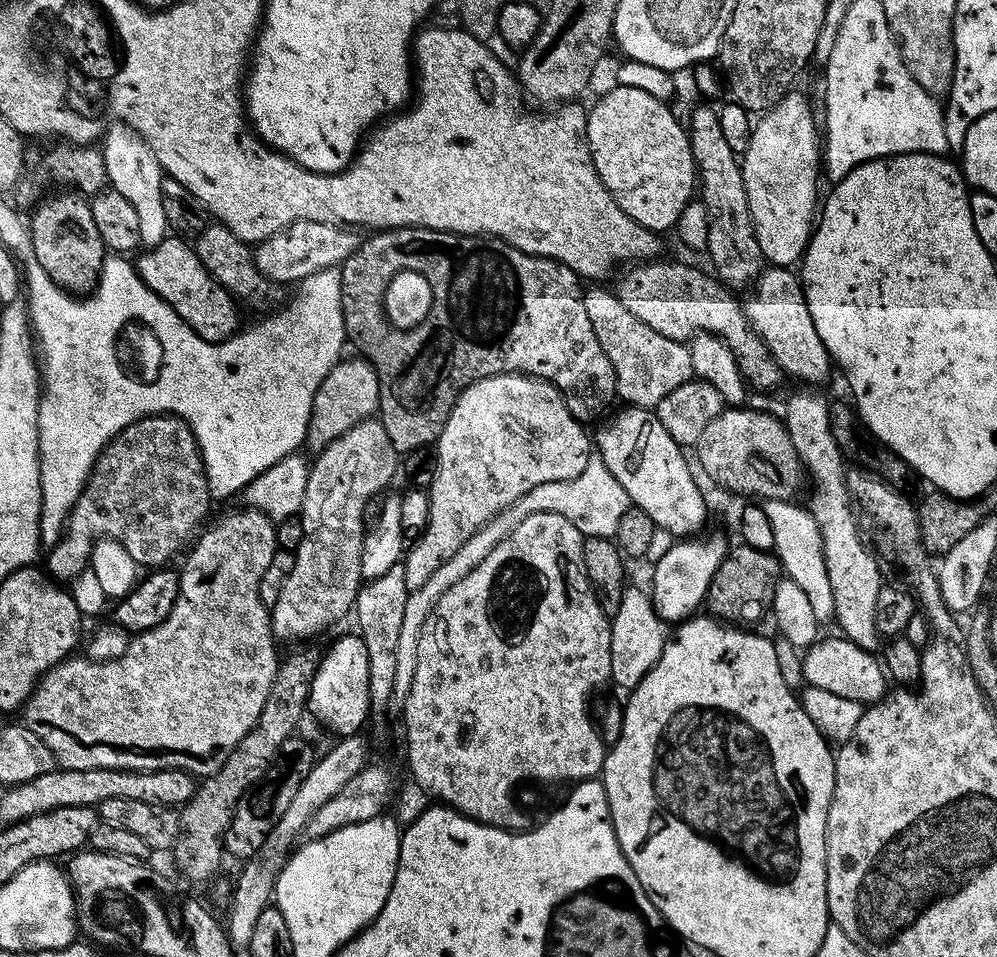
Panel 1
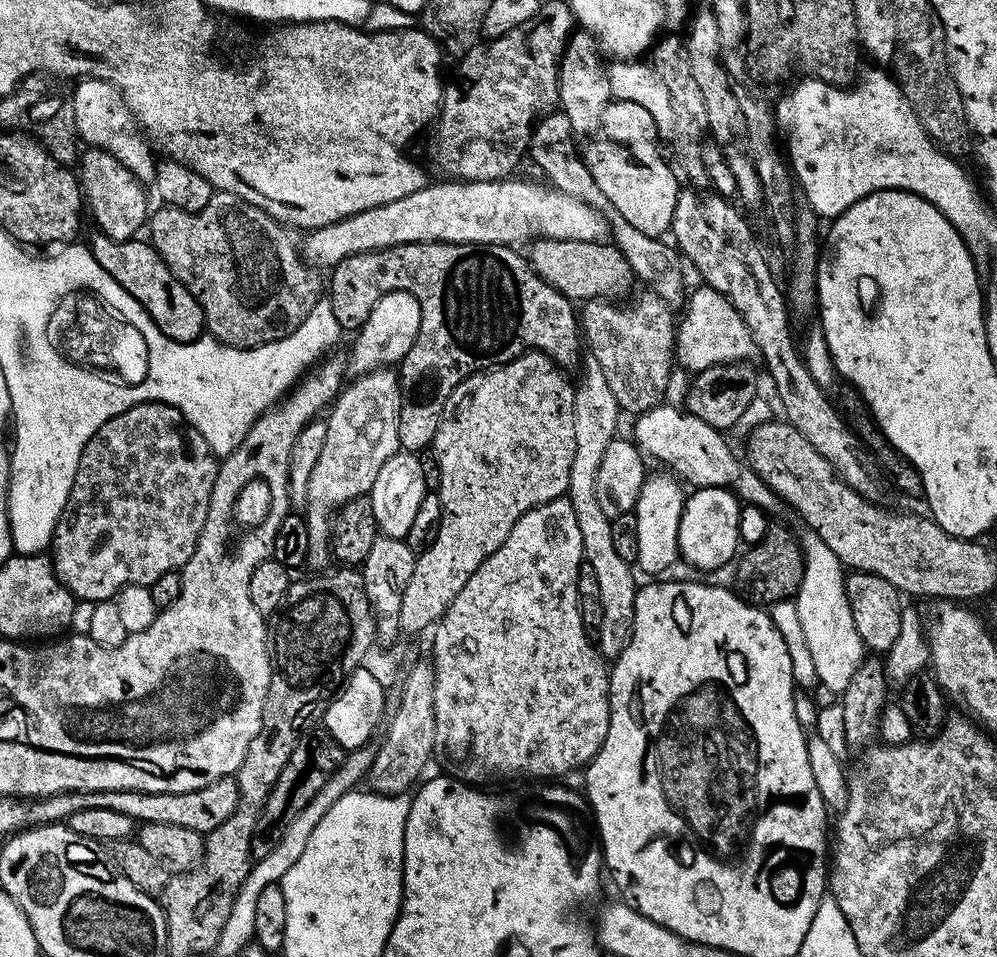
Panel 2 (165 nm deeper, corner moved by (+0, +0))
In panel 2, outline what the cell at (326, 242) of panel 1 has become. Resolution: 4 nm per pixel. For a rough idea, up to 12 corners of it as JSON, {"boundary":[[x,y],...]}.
{"boundary":[[517,178],[441,180],[313,229],[303,259],[408,243],[604,242],[599,209]]}

